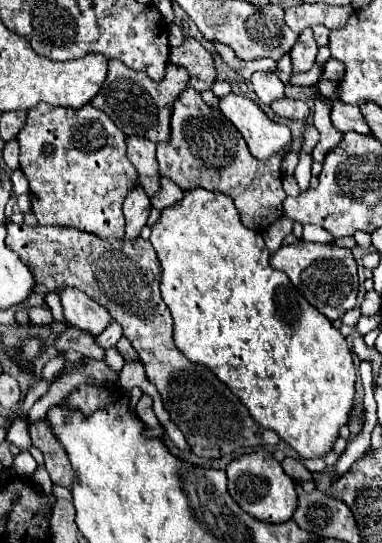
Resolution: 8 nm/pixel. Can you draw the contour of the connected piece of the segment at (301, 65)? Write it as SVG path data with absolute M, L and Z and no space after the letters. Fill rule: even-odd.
M306 28L302 34L300 34L300 40L296 42L296 46L292 48L290 52L290 58L292 58L292 72L298 74L298 72L308 72L314 62L316 62L316 52L318 52L318 46L316 46L316 40L312 36L312 30Z

